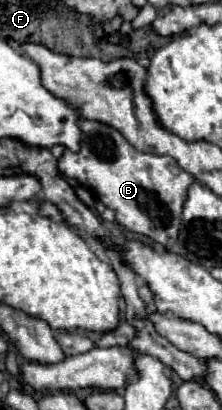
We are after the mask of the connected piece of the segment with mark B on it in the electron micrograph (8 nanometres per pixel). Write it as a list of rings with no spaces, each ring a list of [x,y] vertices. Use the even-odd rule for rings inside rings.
[[[80,118],[82,130],[80,150],[64,150],[58,160],[58,170],[72,180],[86,186],[100,202],[112,208],[126,230],[150,236],[162,246],[172,246],[178,238],[182,206],[186,202],[186,190],[192,186],[194,176],[178,168],[170,156],[138,152],[128,140],[108,124]]]

